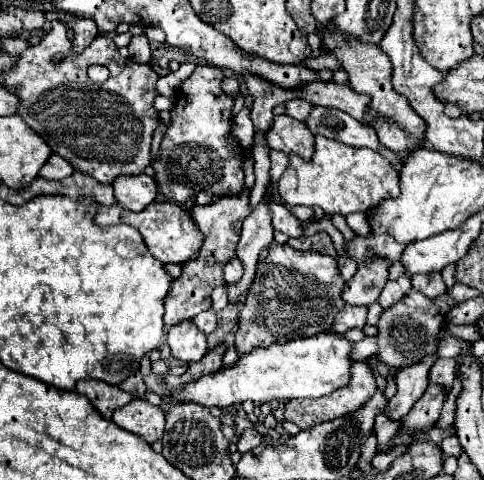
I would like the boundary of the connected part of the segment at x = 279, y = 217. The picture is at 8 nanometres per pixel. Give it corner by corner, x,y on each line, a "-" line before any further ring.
269,204
271,212
273,212
273,228
289,234
289,236
303,236
303,224
299,218
295,218
283,204

